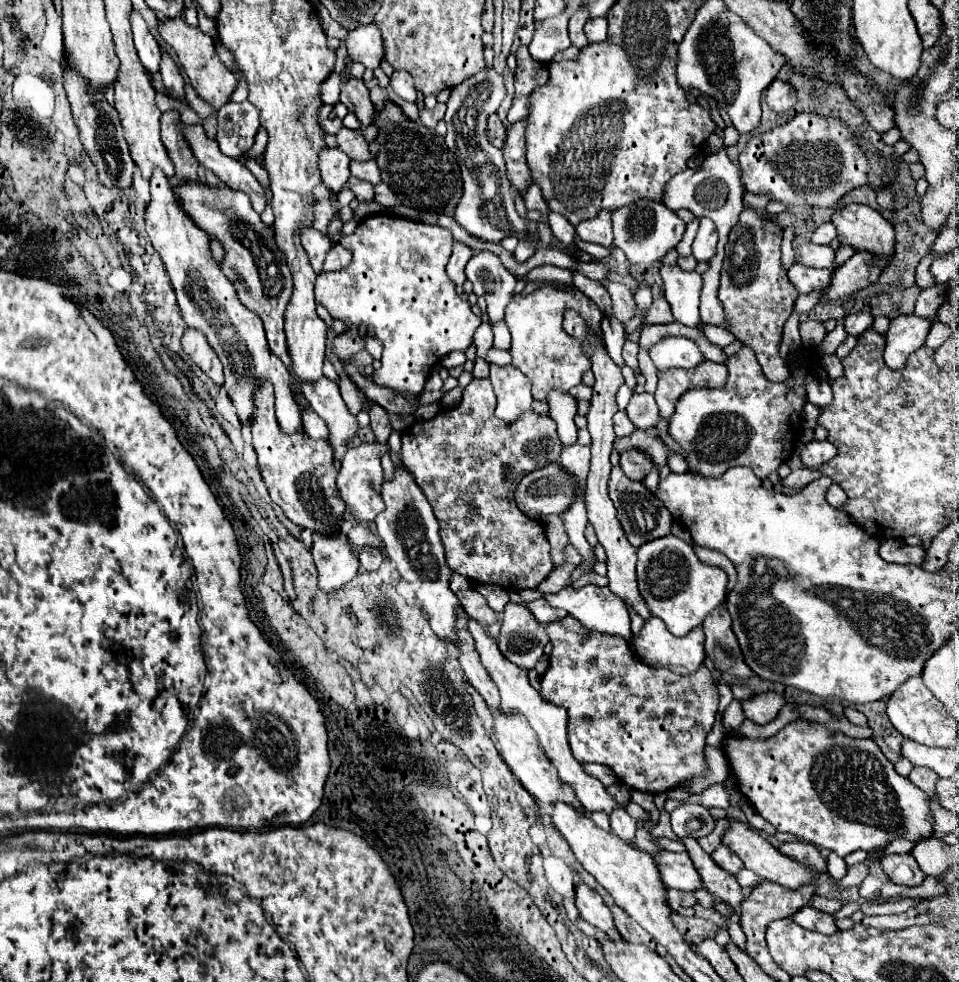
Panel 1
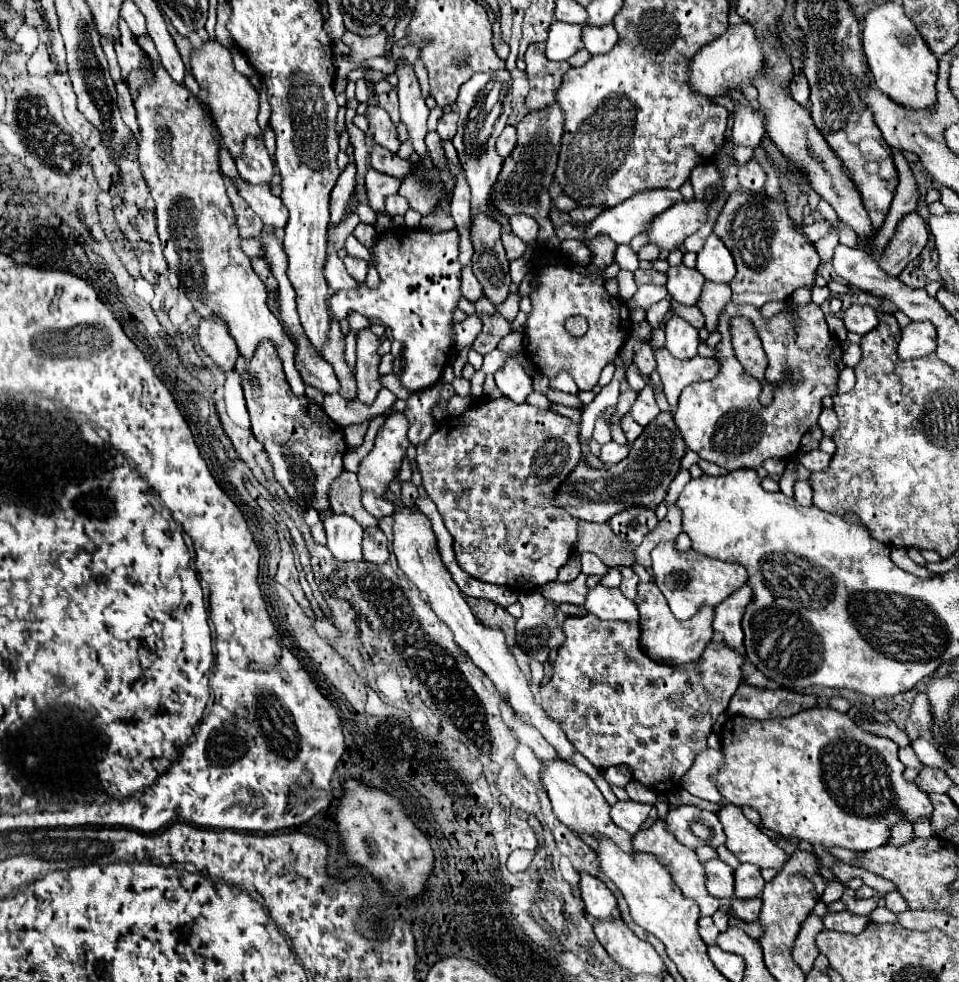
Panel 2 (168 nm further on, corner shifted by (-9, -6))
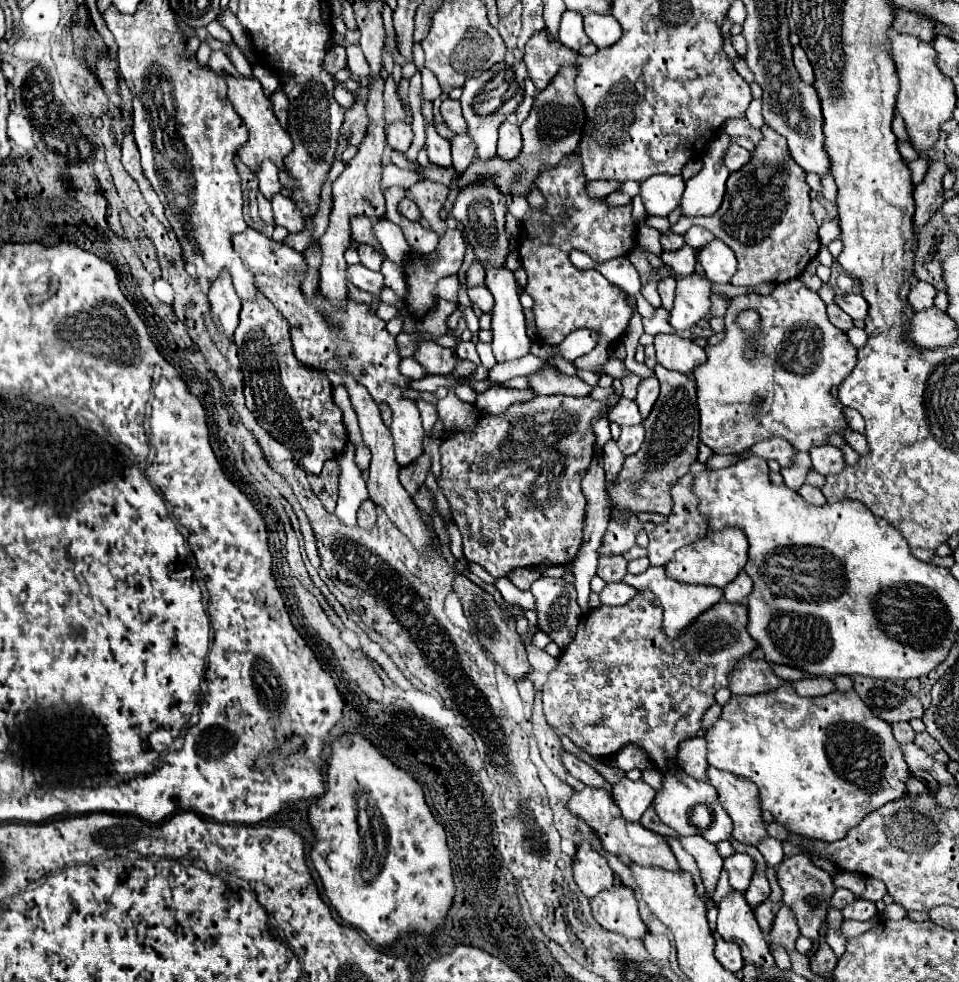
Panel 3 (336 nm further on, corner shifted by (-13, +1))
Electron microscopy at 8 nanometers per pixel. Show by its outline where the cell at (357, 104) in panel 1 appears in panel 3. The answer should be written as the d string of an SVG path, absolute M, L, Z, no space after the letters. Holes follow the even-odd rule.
M393 122L387 128L387 144L397 150L397 152L407 152L413 140L413 132L411 126L407 122Z

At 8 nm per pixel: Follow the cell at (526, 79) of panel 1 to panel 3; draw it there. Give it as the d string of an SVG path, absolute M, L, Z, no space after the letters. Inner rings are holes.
M545 30L533 34L529 42L525 44L525 64L527 64L527 76L537 86L537 90L543 90L557 70L565 64L577 62L577 52L565 48L563 44L553 44Z

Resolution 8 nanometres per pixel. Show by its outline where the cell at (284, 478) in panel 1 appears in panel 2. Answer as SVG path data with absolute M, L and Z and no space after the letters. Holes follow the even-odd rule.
M269 341L259 345L251 361L239 357L235 371L243 381L251 431L255 439L263 443L277 483L285 489L285 493L291 497L291 503L297 507L313 507L317 513L331 511L329 489L331 483L343 473L341 459L347 449L343 429L337 427L313 401L307 397L297 399L291 393L281 361Z

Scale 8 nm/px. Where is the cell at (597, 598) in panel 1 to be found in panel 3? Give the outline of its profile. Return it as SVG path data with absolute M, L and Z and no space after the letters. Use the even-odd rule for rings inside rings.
M615 582L615 584L607 584L601 590L601 602L609 604L609 606L617 606L617 604L625 604L629 602L633 596L637 594L637 590L625 582Z

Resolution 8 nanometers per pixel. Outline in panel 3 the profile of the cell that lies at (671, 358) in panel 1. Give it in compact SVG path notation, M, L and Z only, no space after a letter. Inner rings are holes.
M693 272L693 276L677 278L675 306L671 310L671 326L677 334L689 334L691 328L709 314L711 308L711 284L709 280Z

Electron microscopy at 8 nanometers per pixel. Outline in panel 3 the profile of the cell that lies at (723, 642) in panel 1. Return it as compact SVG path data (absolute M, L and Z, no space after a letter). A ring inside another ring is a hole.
M741 572L741 574L737 574L737 580L731 580L725 586L725 590L723 590L725 592L725 600L729 600L729 602L743 602L745 604L751 588L753 588L751 578L745 572Z

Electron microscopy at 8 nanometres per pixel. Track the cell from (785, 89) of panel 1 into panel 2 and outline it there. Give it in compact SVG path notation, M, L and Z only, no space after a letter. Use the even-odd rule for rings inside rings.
M795 75L791 85L789 85L791 97L799 103L799 105L807 105L809 101L809 85L807 85L807 77L805 75Z

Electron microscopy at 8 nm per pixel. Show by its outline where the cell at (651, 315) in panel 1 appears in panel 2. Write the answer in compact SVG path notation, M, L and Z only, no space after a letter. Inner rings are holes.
M671 303L671 309L673 309L673 315L677 317L683 317L685 321L689 321L693 327L701 329L705 325L705 319L703 319L703 313L697 309L697 307L685 307L681 303Z

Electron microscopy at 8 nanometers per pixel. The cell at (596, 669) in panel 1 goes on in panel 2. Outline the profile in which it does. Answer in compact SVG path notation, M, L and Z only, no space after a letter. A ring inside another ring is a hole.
M583 615L567 617L561 627L565 643L559 647L551 681L539 689L541 707L549 717L563 723L563 731L573 747L595 767L607 769L627 765L635 781L657 793L669 793L691 769L695 757L707 749L707 737L711 735L717 717L727 711L727 705L741 683L741 665L745 659L723 643L711 641L699 661L669 667L655 663L641 651L637 623L609 623L595 615Z

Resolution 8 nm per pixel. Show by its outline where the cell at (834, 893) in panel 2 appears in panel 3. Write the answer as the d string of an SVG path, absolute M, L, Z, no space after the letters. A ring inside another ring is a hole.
M837 888L835 894L833 894L833 898L831 898L831 906L837 908L837 910L843 910L843 908L845 908L847 904L851 904L853 900L855 900L855 896L853 896L849 890Z

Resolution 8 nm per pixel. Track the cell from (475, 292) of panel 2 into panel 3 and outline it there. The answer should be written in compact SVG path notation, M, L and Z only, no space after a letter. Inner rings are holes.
M481 284L481 286L477 286L477 288L471 288L471 290L467 290L467 294L469 294L469 298L471 298L471 302L481 310L481 312L493 312L493 296L487 292L487 288Z

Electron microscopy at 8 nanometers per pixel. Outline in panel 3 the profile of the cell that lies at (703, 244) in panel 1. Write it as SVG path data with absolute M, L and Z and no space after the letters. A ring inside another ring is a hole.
M717 238L713 242L709 242L703 250L699 250L697 258L699 258L699 264L703 266L707 278L713 284L727 284L737 270L737 260L735 260L733 250Z

